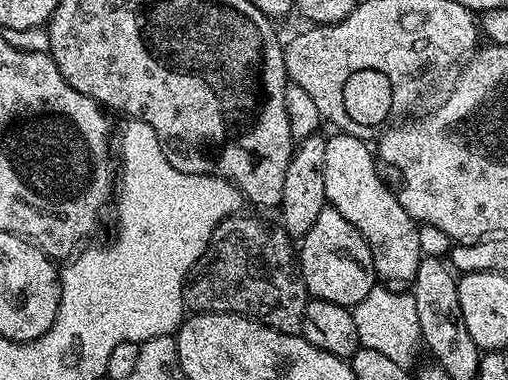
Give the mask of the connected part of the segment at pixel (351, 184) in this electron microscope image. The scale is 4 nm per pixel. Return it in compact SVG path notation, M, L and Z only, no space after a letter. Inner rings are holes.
M337 131L332 135L334 137L330 136L325 142L327 155L323 183L326 202L339 211L339 215L343 215L343 219L347 219L347 223L351 223L351 227L363 235L363 239L367 239L375 271L382 282L412 282L423 256L419 247L418 222L413 221L407 211L403 211L388 181L382 177L374 150L370 146L368 149L365 146L368 144L362 138L350 133Z

